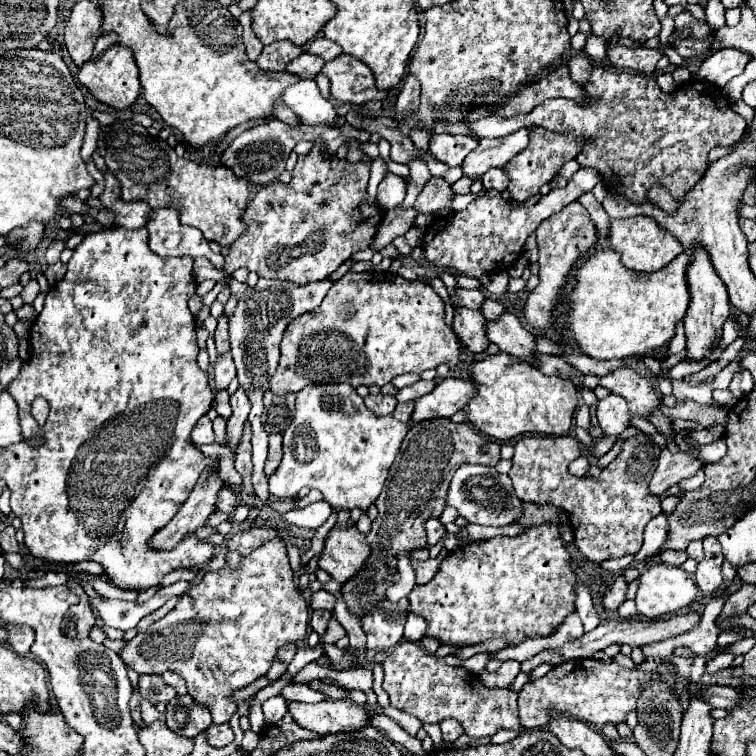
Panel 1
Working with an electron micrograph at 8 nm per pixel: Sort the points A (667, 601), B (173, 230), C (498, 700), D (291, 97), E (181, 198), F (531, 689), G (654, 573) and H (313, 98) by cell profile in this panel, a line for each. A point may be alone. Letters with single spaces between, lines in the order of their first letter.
A G
B
C
D H
E
F

